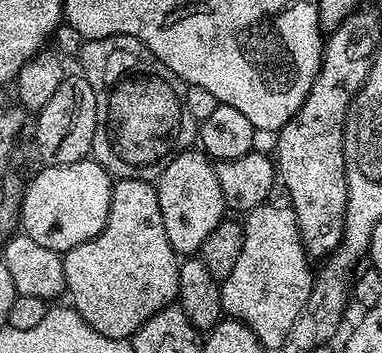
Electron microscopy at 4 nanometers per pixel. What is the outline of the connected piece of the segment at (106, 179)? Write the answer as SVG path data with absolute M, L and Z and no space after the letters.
M96 160L45 166L28 179L21 205L20 229L35 244L64 252L91 240L107 224L114 179Z

